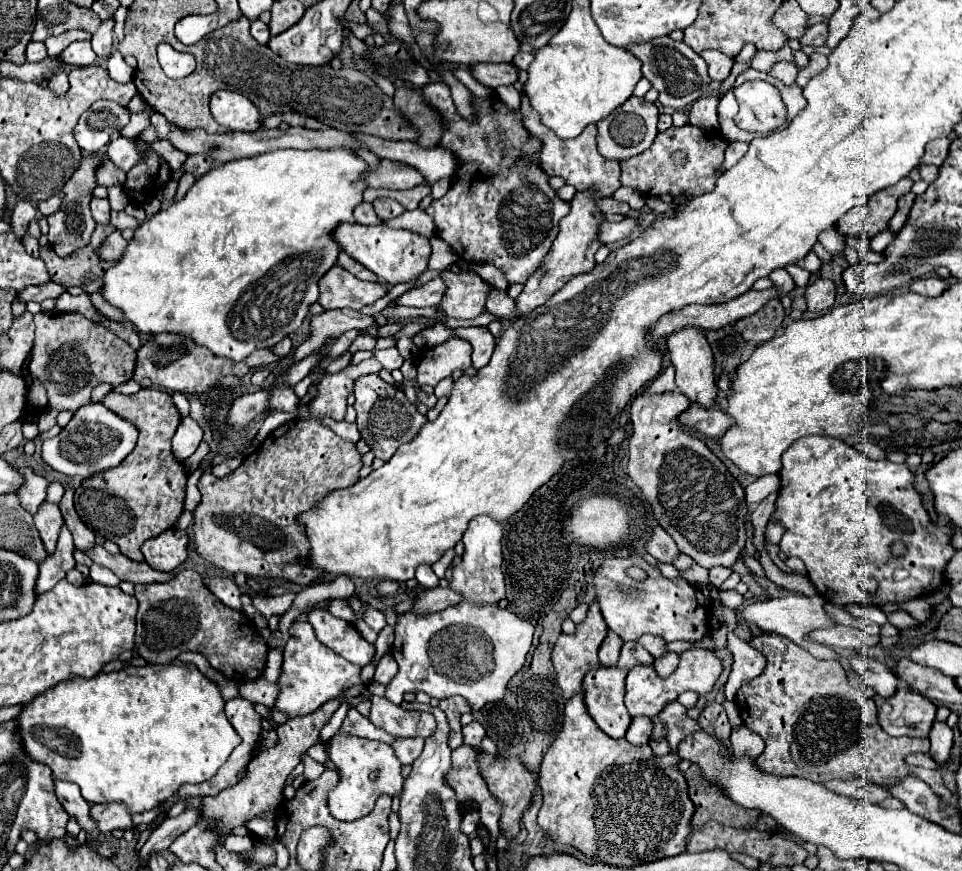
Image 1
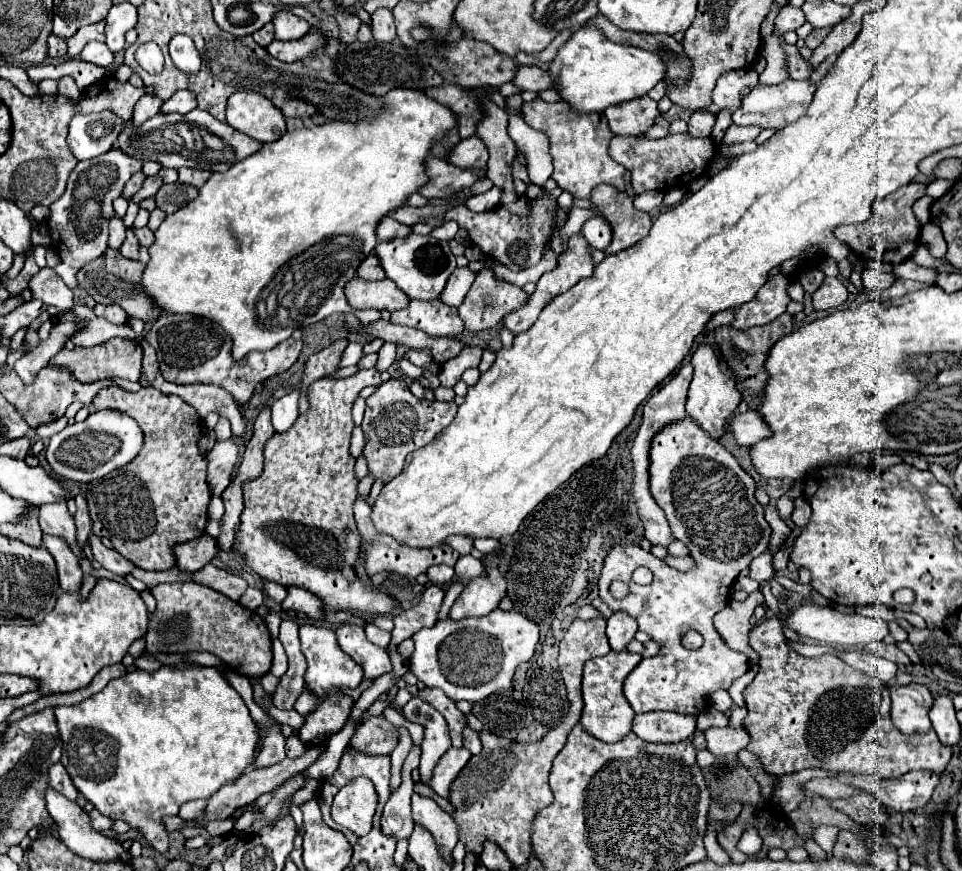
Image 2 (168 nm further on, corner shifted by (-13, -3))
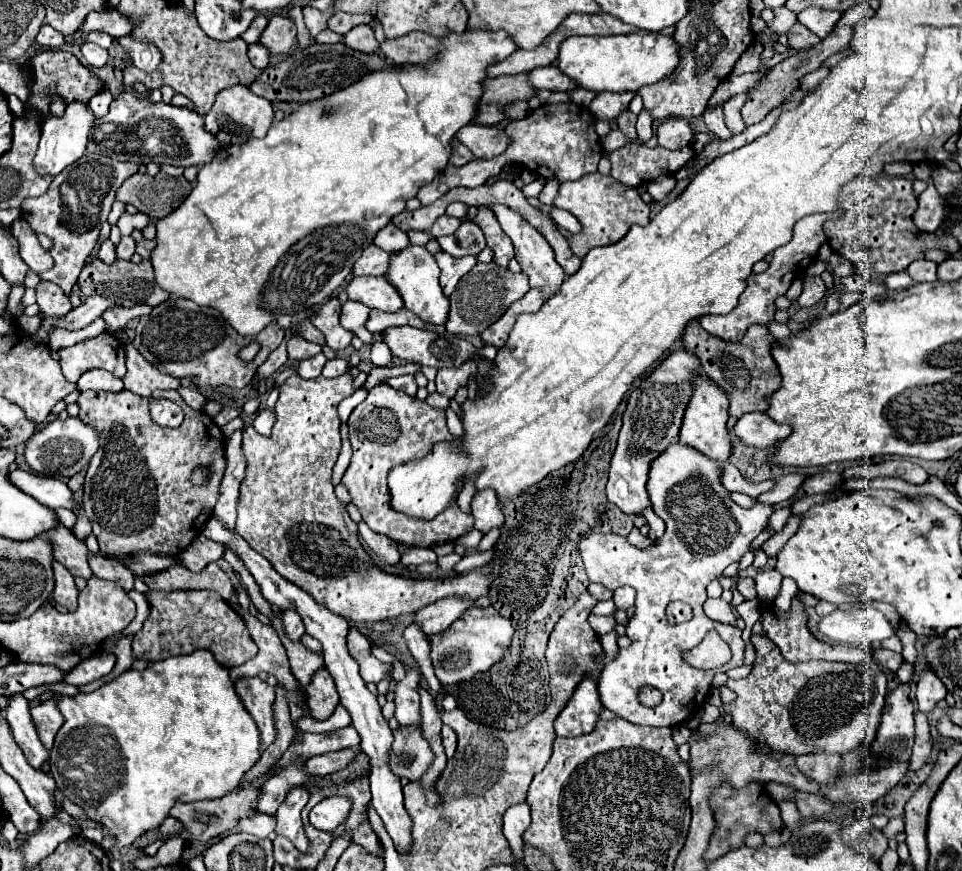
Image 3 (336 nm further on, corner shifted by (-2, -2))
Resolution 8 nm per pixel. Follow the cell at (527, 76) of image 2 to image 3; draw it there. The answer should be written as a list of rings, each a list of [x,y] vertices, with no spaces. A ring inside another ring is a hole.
[[[557,66],[535,68],[535,70],[531,70],[527,74],[527,80],[537,90],[559,90],[559,92],[567,92],[571,88],[577,88],[575,82],[571,82],[571,78],[567,78],[565,74],[561,74]]]

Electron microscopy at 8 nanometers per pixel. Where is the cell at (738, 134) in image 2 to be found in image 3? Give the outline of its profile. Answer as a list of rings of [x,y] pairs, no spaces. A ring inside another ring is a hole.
[[[867,2],[855,4],[853,8],[849,8],[847,12],[843,12],[843,16],[839,18],[835,30],[833,30],[827,38],[813,46],[813,48],[809,48],[807,52],[797,52],[797,54],[785,58],[785,60],[783,60],[781,64],[777,64],[775,68],[771,68],[769,74],[759,82],[759,86],[753,88],[753,90],[749,90],[749,98],[747,98],[745,106],[741,108],[743,122],[745,122],[747,126],[761,122],[761,120],[763,120],[763,118],[765,118],[765,116],[767,116],[777,104],[781,104],[781,102],[783,102],[783,100],[785,100],[785,98],[797,88],[797,82],[799,82],[801,76],[805,76],[805,74],[817,70],[825,58],[829,58],[832,54],[835,54],[838,51],[841,52],[843,48],[847,48],[849,42],[851,42],[851,34],[853,34],[853,26],[855,26],[855,22],[861,20],[861,18],[865,18],[865,16],[871,16],[871,14],[873,14],[873,10],[871,10],[871,6],[869,6]]]

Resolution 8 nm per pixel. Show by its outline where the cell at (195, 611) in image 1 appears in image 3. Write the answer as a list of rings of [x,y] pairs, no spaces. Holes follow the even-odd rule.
[[[149,590],[145,598],[149,600],[151,612],[143,628],[135,634],[135,658],[159,662],[169,656],[211,650],[221,666],[235,668],[257,654],[257,646],[247,630],[247,624],[219,594],[207,590],[173,590],[169,594],[163,590]]]

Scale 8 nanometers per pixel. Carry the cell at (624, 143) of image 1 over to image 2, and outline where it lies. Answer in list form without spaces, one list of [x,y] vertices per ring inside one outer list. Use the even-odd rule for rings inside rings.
[[[644,95],[640,99],[632,99],[632,101],[608,107],[604,115],[614,135],[640,137],[652,127],[654,119],[660,113],[658,113],[658,103],[652,101],[648,95]]]

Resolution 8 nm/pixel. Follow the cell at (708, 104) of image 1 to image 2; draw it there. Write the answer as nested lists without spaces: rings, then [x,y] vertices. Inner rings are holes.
[[[694,111],[686,123],[688,123],[688,135],[708,137],[714,123],[716,123],[716,117],[712,113],[708,113],[708,111]]]

